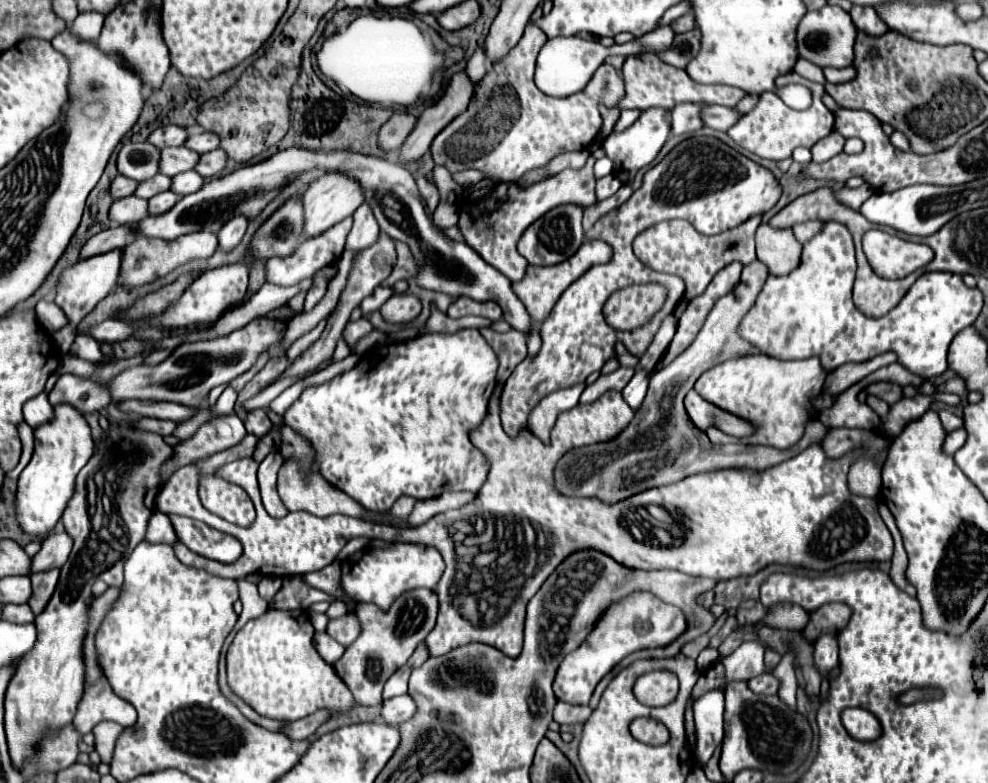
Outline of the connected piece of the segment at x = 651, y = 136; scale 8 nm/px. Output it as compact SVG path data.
M650 108L650 110L644 110L640 114L640 118L628 130L624 130L620 134L606 136L602 146L606 150L606 156L614 162L614 176L618 176L622 184L630 184L634 180L636 172L642 166L648 166L658 156L660 148L664 146L664 142L670 136L670 118L668 116L670 116L668 110Z

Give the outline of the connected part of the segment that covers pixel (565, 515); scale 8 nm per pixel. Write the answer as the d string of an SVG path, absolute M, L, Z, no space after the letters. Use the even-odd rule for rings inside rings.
M498 384L490 398L487 415L484 422L472 430L470 438L478 446L478 450L486 456L490 464L490 476L478 490L476 498L468 504L464 504L458 510L448 510L442 514L432 516L428 522L420 526L410 528L396 528L396 526L384 526L374 524L360 518L350 518L342 514L332 514L326 518L318 518L310 512L292 512L286 518L272 518L262 506L256 470L258 462L254 458L242 458L220 467L217 473L233 484L244 486L248 490L248 496L252 498L256 506L256 520L250 528L234 526L216 514L208 512L200 498L198 498L198 484L202 474L198 472L198 466L188 464L180 468L168 482L160 488L155 499L156 510L170 512L170 514L182 514L196 520L206 522L208 526L232 534L238 538L244 546L242 556L234 564L218 564L216 560L206 560L204 556L198 556L190 552L184 544L174 544L176 558L194 568L210 570L210 574L216 574L222 578L239 579L254 572L262 572L268 576L296 576L296 574L308 574L314 570L320 570L334 562L338 552L356 536L366 536L372 540L386 540L386 542L418 542L426 546L434 546L442 552L442 558L446 562L446 570L434 588L434 592L440 598L440 612L436 628L428 634L428 654L430 656L442 656L458 646L470 644L470 642L484 642L500 652L504 652L510 658L516 658L522 650L522 632L524 632L524 616L526 616L526 604L528 600L538 592L538 588L546 582L546 578L554 572L554 568L570 554L578 550L598 550L618 564L624 564L626 568L634 570L678 570L690 576L704 576L714 580L728 580L736 576L752 576L754 572L766 568L768 564L786 564L786 566L802 566L808 570L820 570L826 572L834 566L840 566L844 562L884 562L892 558L892 534L886 528L884 520L878 514L878 502L876 498L862 498L848 492L846 486L846 474L850 464L836 464L836 460L826 458L820 444L808 446L808 450L800 452L798 456L768 468L764 472L752 472L752 470L712 470L704 474L688 476L676 484L650 488L640 494L634 494L626 500L620 500L616 504L606 504L598 498L570 498L562 496L554 486L554 466L556 462L572 448L598 444L602 440L612 440L626 428L626 424L634 418L634 410L622 402L622 394L604 394L594 404L578 404L572 410L566 410L558 416L558 422L552 430L552 444L544 446L528 428L520 430L516 438L508 436L502 428L500 419L500 396L503 384ZM644 506L662 506L670 514L678 516L680 522L680 534L670 536L666 542L658 540L660 536L654 534L654 526L648 522L646 510L640 510ZM636 536L644 536L646 540L636 540Z

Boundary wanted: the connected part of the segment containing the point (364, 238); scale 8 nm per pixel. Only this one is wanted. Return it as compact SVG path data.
M364 202L356 212L354 212L354 226L348 234L346 240L346 248L350 250L360 250L360 248L368 248L370 244L374 244L380 236L380 228L378 222L374 220L374 214L370 212L370 206Z

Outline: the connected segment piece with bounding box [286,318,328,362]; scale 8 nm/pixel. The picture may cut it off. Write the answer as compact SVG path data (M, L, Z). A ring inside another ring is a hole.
M324 318L324 320L322 320L322 322L312 330L312 332L304 334L300 340L296 340L296 342L288 348L288 352L286 352L286 354L288 354L288 360L290 360L290 362L294 362L294 358L296 358L296 356L300 356L300 354L302 354L302 352L304 352L304 350L314 342L314 340L318 340L318 338L320 338L320 334L324 332L326 322L328 322L328 318Z

